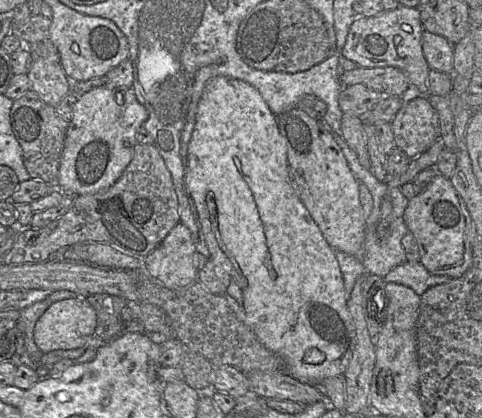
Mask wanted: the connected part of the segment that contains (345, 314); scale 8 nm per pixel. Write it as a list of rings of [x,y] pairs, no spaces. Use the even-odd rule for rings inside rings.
[[[217,76],[207,82],[198,104],[196,124],[188,146],[184,187],[191,207],[197,211],[199,224],[214,263],[215,273],[223,284],[223,296],[237,318],[253,331],[266,348],[284,360],[288,373],[298,381],[318,385],[324,379],[344,374],[355,346],[355,327],[347,307],[343,276],[335,250],[328,244],[292,186],[287,148],[278,129],[276,116],[255,87],[245,81],[227,76]],[[310,348],[317,348],[324,354],[324,360],[321,363],[310,364],[304,361],[305,352]]]

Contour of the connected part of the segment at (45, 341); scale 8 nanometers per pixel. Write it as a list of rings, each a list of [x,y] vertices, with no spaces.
[[[85,297],[63,299],[53,303],[37,320],[34,341],[43,353],[77,349],[84,346],[88,338],[94,334],[96,325],[96,312]]]

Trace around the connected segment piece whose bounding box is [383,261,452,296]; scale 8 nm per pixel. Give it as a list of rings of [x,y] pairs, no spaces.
[[[406,261],[391,269],[384,277],[383,281],[395,282],[413,289],[419,296],[428,288],[443,284],[452,278],[446,275],[431,274],[420,262]]]

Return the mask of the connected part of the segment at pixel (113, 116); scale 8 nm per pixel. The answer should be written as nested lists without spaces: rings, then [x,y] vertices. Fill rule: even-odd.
[[[106,86],[95,87],[79,96],[74,104],[58,173],[58,185],[63,193],[78,196],[105,191],[118,180],[130,163],[134,146],[137,144],[137,131],[147,120],[148,111],[138,102],[132,88],[121,91],[123,93],[123,104],[121,105],[115,100],[116,91]]]

